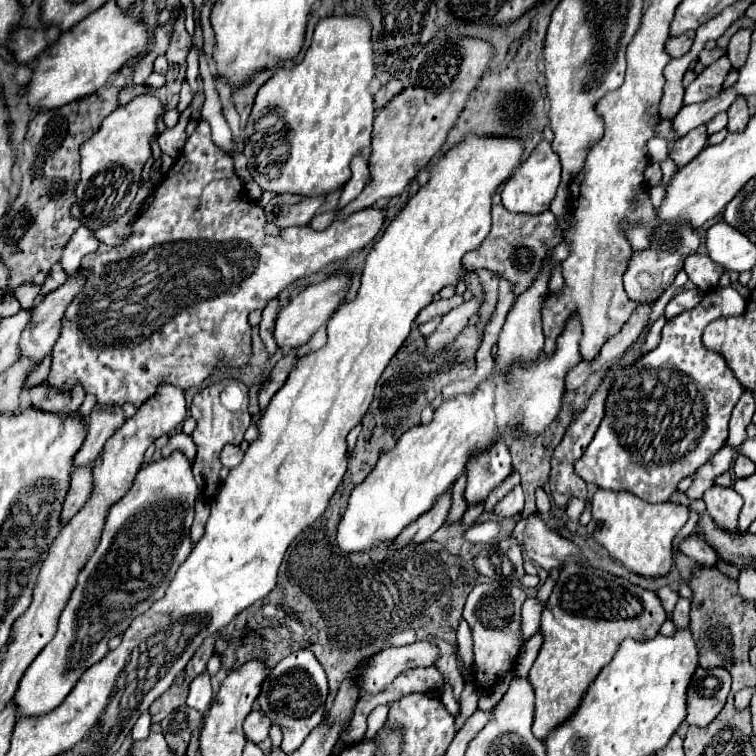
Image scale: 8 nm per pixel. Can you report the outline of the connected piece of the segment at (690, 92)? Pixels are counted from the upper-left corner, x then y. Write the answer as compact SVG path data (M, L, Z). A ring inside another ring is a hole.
M722 58L714 64L710 64L708 68L704 68L704 72L698 74L698 78L686 88L684 104L700 104L700 102L720 96L720 92L724 90L722 84L724 84L728 72L730 72L728 58Z

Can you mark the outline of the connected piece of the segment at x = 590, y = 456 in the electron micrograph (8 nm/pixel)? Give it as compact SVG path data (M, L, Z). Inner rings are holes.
M716 288L696 308L668 320L660 344L618 372L596 436L574 464L586 482L664 502L682 478L692 476L724 446L732 408L744 390L722 356L704 348L702 332L714 320L744 312L746 300L734 288Z

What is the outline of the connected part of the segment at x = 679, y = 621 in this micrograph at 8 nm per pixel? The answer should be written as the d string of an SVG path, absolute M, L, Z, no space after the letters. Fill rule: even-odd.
M680 598L678 600L676 610L672 614L672 622L674 622L674 626L678 630L688 628L688 624L690 624L690 600L686 600L686 598Z

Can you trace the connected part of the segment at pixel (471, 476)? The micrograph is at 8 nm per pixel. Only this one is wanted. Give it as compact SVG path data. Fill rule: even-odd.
M496 444L488 456L476 456L468 464L468 484L466 484L466 502L468 506L482 504L488 494L500 486L512 472L512 460L506 444Z

